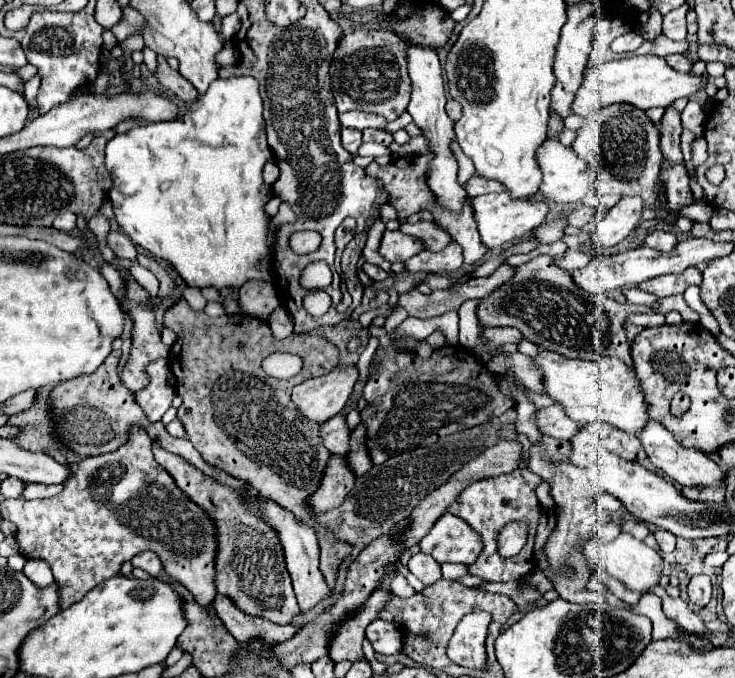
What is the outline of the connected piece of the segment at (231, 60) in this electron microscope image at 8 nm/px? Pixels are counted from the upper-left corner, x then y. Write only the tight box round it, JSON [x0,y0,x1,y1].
[216,42,238,66]

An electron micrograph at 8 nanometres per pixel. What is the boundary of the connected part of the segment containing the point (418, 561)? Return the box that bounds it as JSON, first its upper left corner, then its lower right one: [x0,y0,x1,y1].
[408,552,442,586]

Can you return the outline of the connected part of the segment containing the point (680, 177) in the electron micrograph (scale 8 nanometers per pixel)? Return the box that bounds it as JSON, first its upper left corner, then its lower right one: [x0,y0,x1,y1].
[664,164,694,210]

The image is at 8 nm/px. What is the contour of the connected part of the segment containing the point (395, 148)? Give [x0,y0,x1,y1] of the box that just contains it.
[389,136,430,159]

